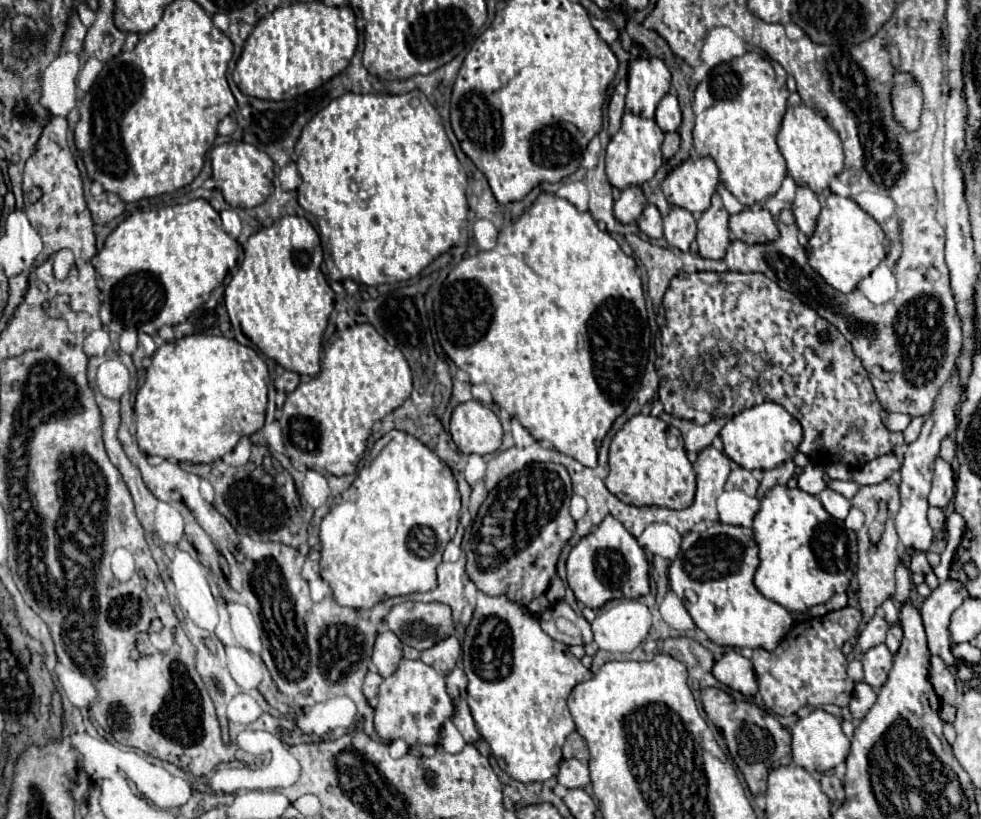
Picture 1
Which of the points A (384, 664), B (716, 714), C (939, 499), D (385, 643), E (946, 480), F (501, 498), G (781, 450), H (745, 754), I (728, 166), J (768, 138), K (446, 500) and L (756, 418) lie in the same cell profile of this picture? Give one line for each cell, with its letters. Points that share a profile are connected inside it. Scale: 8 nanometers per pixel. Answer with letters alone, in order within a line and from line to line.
A D
B H
C E
F
G L
I J
K

